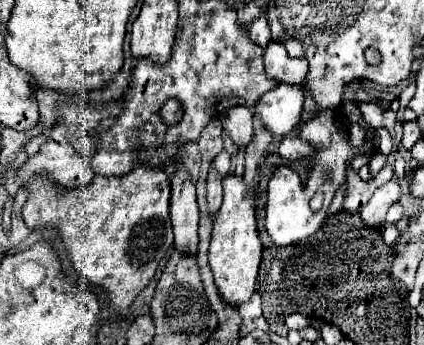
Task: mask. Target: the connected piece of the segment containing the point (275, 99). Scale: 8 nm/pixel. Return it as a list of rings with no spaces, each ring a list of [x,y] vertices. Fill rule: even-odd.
[[[281,83],[255,103],[253,113],[263,121],[271,135],[287,135],[301,121],[303,97],[305,95],[299,85]]]

